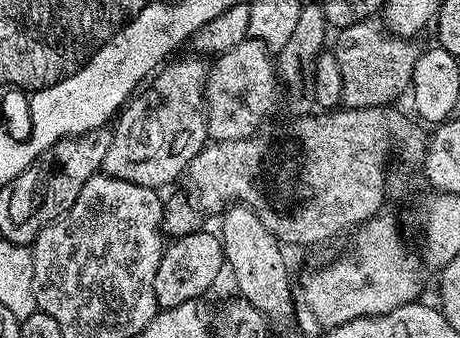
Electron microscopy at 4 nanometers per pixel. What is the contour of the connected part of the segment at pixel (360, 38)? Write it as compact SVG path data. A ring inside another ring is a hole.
M382 19L357 22L357 26L338 29L334 51L341 66L342 103L349 108L381 108L396 103L399 95L411 86L413 66L421 51L414 39L392 36Z

